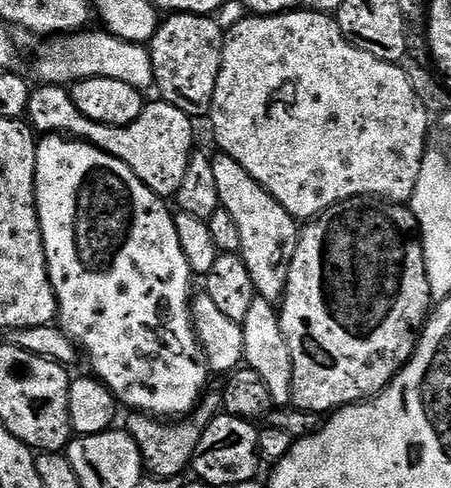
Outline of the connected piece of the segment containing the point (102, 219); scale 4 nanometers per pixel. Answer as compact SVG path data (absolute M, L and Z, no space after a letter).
M61 134L43 137L38 142L38 161L42 164L54 162L50 166L51 182L46 172L39 173L36 179L37 186L34 199L38 201L38 213L44 216L47 223L58 222L62 218L63 226L63 230L59 234L54 230L50 230L50 228L43 229L42 232L42 239L46 245L48 272L58 301L57 325L62 327L62 331L74 341L74 345L78 347L85 357L86 354L90 357L90 366L94 369L91 370L93 377L97 378L99 382L103 382L114 393L114 397L118 399L125 409L127 406L127 411L139 414L153 414L155 418L163 420L178 420L183 416L193 414L198 409L199 402L207 393L210 378L212 379L212 371L208 363L206 363L202 346L198 343L198 337L194 331L192 295L195 293L194 282L196 282L196 278L195 275L190 273L190 265L188 264L188 258L184 256L184 248L180 248L180 236L176 236L174 214L172 210L166 207L169 205L159 198L157 194L153 194L138 179L136 172L132 172L132 168L128 168L128 164L116 160L111 154L97 150L88 142L71 140Z

